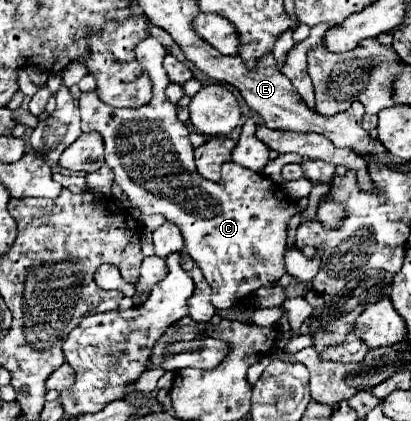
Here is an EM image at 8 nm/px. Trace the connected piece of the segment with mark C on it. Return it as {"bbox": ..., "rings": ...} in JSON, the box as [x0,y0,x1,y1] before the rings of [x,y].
{"bbox":[80,36,304,310],"rings":[[[152,36],[142,40],[136,46],[136,60],[150,74],[154,86],[154,98],[150,104],[142,108],[112,108],[106,106],[96,92],[86,92],[80,96],[80,112],[82,112],[82,132],[100,132],[106,144],[106,162],[114,170],[116,182],[122,186],[124,194],[132,204],[140,208],[142,214],[162,214],[168,222],[174,222],[184,236],[184,250],[194,258],[200,266],[204,278],[212,286],[212,306],[216,310],[228,310],[246,298],[250,298],[260,286],[276,284],[284,272],[284,246],[286,246],[286,230],[292,216],[302,214],[304,208],[292,200],[284,188],[254,170],[238,166],[230,162],[230,172],[222,174],[220,182],[204,180],[196,172],[194,164],[194,146],[190,142],[190,130],[176,118],[176,104],[168,102],[164,90],[170,84],[162,60],[168,50]]]}

